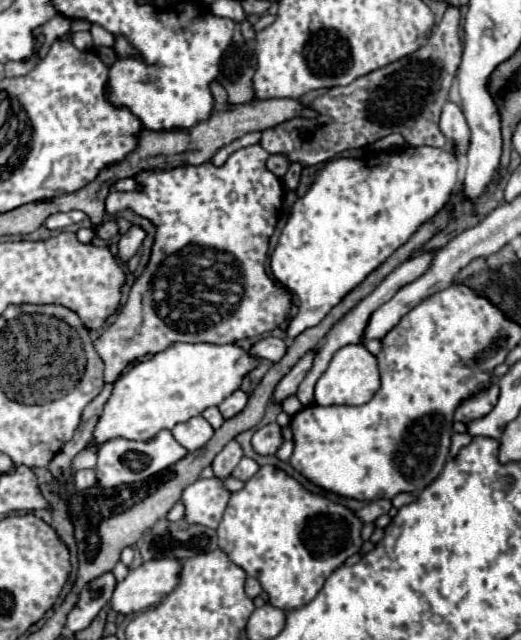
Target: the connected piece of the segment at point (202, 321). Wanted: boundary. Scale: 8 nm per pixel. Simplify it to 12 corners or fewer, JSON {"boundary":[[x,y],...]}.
{"boundary":[[261,144],[141,170],[107,216],[149,262],[95,340],[105,382],[291,310],[265,272],[283,200]]}

